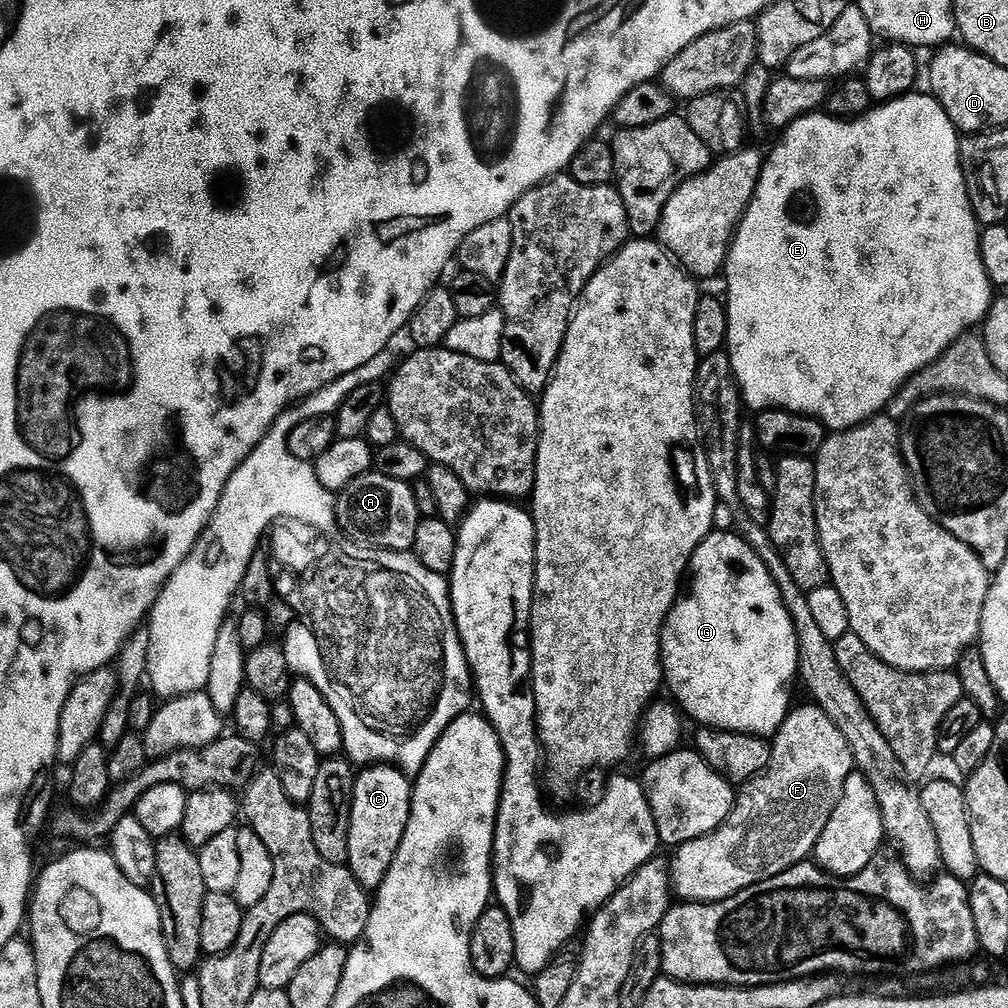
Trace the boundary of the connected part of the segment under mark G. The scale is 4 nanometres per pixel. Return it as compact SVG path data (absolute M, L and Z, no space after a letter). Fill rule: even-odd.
M713 531L712 535L706 537L694 550L692 560L688 563L686 576L686 587L672 603L672 609L664 619L664 629L660 631L660 667L664 670L663 683L672 691L671 699L678 705L679 711L685 717L697 720L697 725L706 728L717 728L727 732L737 732L747 736L758 736L771 738L782 726L782 722L788 717L790 703L788 704L788 691L792 688L792 680L797 679L800 667L798 666L798 640L796 631L792 626L792 619L780 598L780 592L776 583L772 581L772 575L768 568L756 557L753 547L739 540L732 532Z

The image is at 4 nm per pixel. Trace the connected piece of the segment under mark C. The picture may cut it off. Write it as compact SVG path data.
M388 762L359 769L352 791L346 867L365 890L379 888L392 865L402 834L411 818L412 786L413 781L399 767Z

